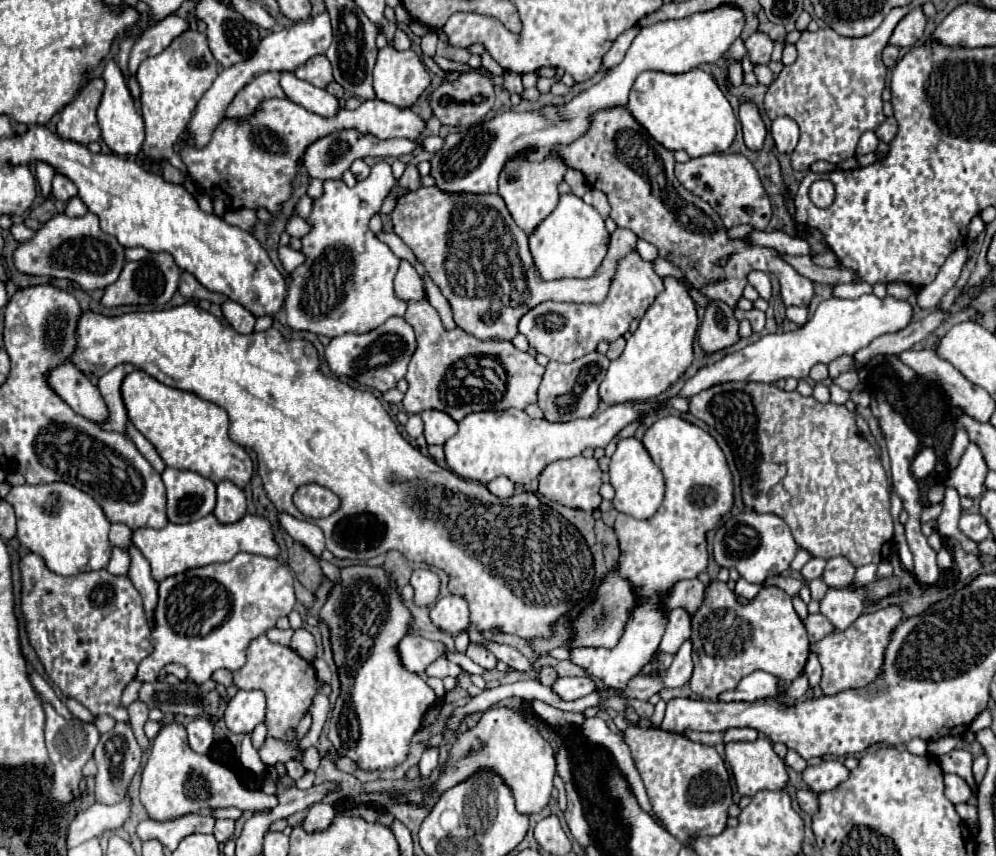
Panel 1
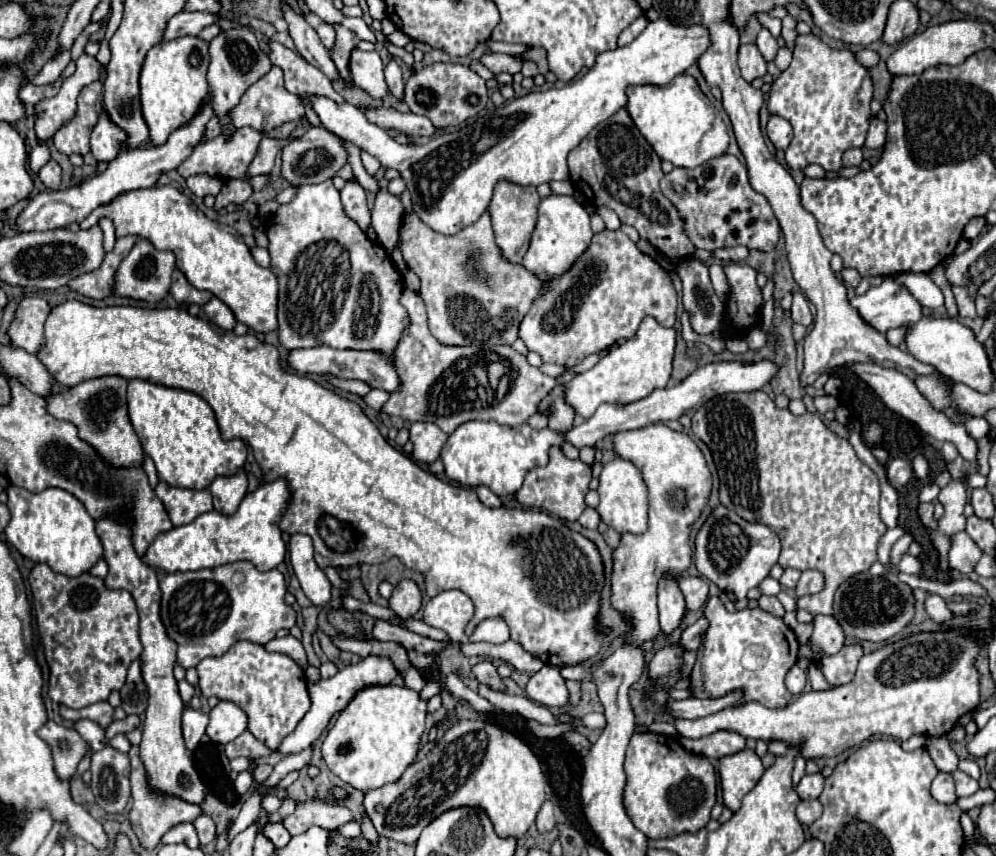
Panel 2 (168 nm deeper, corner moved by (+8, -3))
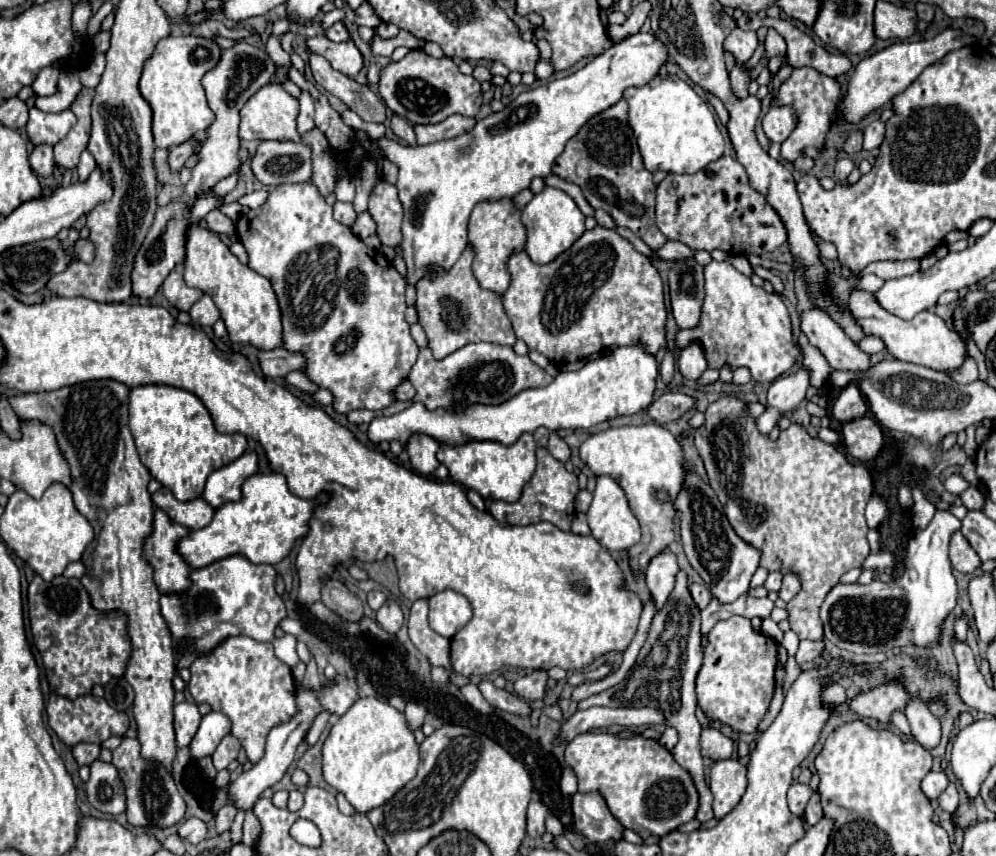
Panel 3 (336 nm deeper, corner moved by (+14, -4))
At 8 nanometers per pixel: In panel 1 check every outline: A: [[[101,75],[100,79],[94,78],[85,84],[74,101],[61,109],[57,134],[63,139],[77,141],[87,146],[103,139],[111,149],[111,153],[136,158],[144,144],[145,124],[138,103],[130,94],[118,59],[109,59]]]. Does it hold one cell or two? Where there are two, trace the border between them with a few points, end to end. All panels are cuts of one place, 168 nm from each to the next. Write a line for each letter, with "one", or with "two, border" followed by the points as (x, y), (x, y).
A: two, border (101, 77), (104, 87), (96, 110), (96, 120), (101, 138)

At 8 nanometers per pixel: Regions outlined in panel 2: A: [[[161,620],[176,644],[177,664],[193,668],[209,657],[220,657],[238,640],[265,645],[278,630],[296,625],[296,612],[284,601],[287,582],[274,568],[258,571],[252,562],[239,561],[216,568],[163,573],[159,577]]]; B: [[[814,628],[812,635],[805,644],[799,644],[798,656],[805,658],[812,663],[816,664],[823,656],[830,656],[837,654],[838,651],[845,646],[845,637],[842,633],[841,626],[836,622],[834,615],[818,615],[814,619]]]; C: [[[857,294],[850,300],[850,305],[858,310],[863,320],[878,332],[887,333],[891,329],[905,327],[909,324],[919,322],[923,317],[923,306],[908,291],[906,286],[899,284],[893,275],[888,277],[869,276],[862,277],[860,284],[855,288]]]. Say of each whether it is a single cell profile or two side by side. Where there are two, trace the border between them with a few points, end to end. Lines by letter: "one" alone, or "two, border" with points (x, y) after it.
A: one
B: one
C: two, border (884, 277), (879, 284), (857, 295)

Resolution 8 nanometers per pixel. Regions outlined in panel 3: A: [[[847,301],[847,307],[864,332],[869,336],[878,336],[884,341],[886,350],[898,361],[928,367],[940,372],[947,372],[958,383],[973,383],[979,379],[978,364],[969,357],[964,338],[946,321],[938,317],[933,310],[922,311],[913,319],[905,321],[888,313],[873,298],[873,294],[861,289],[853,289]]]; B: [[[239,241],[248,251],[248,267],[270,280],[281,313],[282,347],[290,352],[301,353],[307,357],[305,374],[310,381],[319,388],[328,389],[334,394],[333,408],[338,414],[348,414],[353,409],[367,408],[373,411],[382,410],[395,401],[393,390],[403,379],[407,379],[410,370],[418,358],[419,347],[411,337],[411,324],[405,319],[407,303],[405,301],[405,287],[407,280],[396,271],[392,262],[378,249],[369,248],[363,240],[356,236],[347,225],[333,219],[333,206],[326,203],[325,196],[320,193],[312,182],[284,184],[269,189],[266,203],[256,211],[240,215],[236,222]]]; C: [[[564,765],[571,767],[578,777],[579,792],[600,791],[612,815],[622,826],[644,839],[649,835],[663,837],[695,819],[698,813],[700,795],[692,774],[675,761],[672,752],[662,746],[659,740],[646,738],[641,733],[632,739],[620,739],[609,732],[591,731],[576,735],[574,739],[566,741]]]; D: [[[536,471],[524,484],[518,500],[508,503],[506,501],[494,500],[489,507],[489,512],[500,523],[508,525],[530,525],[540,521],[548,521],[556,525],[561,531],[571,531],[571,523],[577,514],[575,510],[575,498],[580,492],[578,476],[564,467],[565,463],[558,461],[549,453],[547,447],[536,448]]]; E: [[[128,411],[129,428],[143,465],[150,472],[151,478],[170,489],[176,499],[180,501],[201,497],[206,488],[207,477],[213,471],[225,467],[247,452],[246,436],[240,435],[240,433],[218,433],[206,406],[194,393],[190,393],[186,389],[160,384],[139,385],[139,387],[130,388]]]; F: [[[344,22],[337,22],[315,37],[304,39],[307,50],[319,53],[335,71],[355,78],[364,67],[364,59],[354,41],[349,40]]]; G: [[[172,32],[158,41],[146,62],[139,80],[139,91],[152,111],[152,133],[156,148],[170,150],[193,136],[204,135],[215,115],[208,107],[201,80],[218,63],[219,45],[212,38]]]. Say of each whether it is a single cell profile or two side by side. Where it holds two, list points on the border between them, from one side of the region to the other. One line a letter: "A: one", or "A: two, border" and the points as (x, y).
A: two, border (968, 355), (958, 369), (946, 371)
B: one
C: one
D: one
E: one
F: two, border (322, 33), (326, 38), (334, 42), (349, 40)
G: one

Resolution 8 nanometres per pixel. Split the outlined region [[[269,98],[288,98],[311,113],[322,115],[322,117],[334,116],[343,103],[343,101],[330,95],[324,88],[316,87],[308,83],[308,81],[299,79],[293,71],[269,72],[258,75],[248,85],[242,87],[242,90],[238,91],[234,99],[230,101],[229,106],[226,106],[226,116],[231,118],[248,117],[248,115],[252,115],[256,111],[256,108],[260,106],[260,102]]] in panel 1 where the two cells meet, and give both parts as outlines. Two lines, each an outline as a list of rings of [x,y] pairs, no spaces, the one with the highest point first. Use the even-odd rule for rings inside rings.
[[[284,71],[280,72],[280,88],[284,90],[284,94],[286,98],[290,99],[290,101],[294,101],[298,105],[304,107],[311,113],[316,113],[318,115],[322,115],[322,117],[332,117],[338,111],[338,108],[342,106],[343,101],[336,99],[333,95],[330,95],[324,88],[316,87],[315,85],[311,85],[308,81],[303,81],[299,79],[297,75],[294,74],[293,71]]]
[[[269,72],[258,75],[248,85],[238,91],[234,99],[226,106],[226,116],[231,118],[248,117],[252,115],[260,102],[269,98],[286,98],[280,88],[280,72]]]

